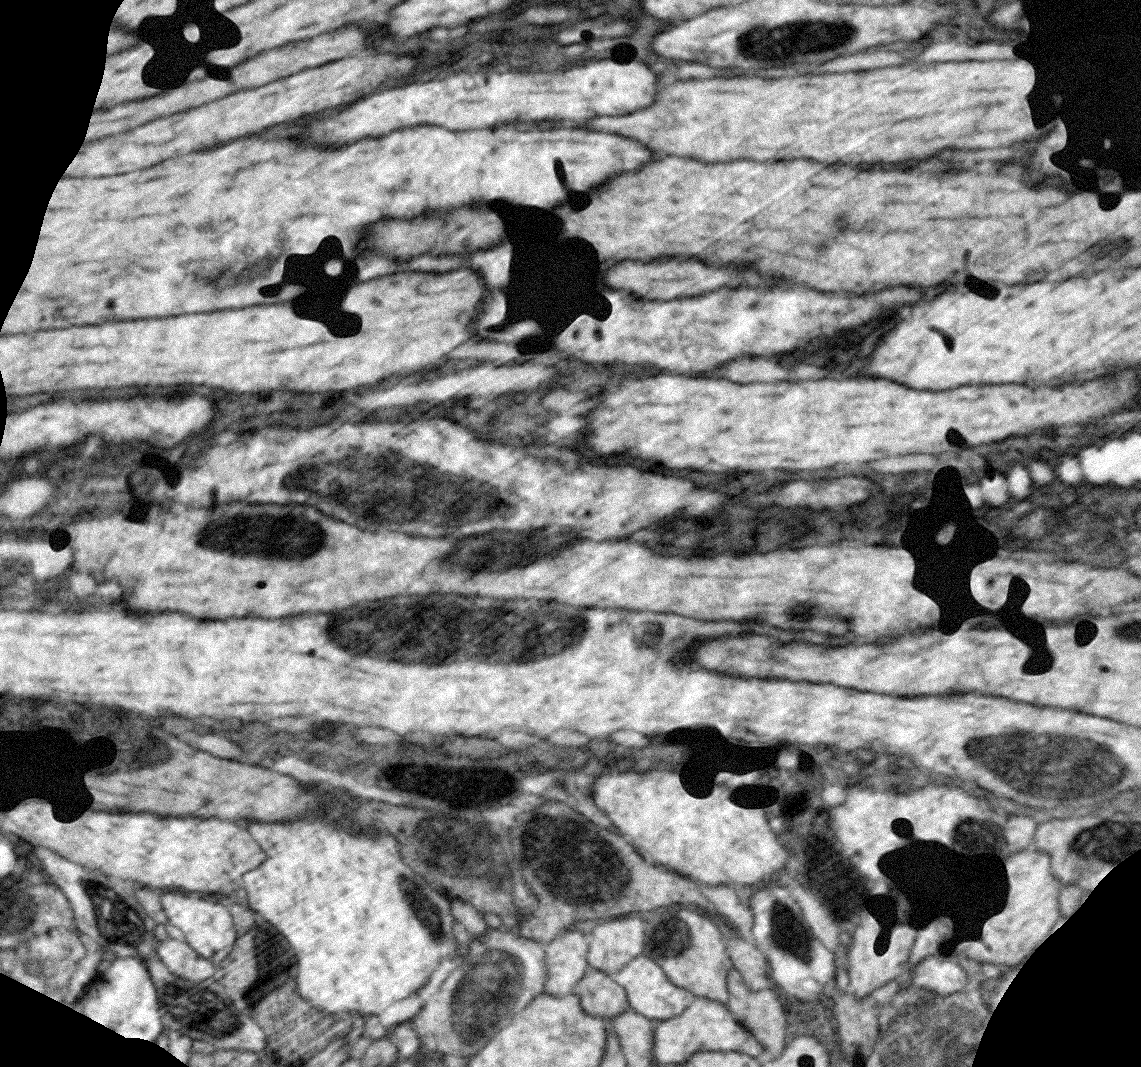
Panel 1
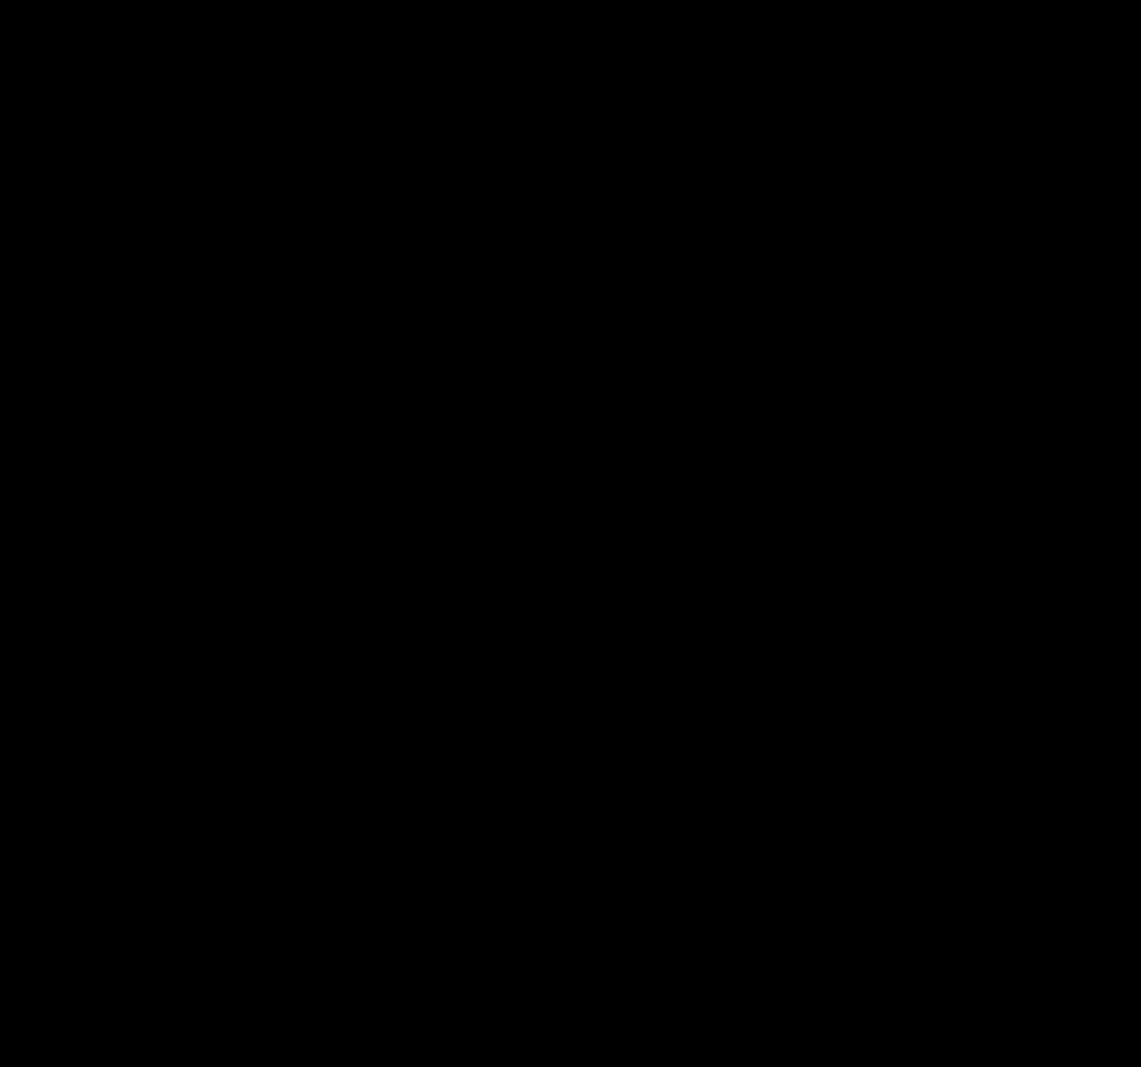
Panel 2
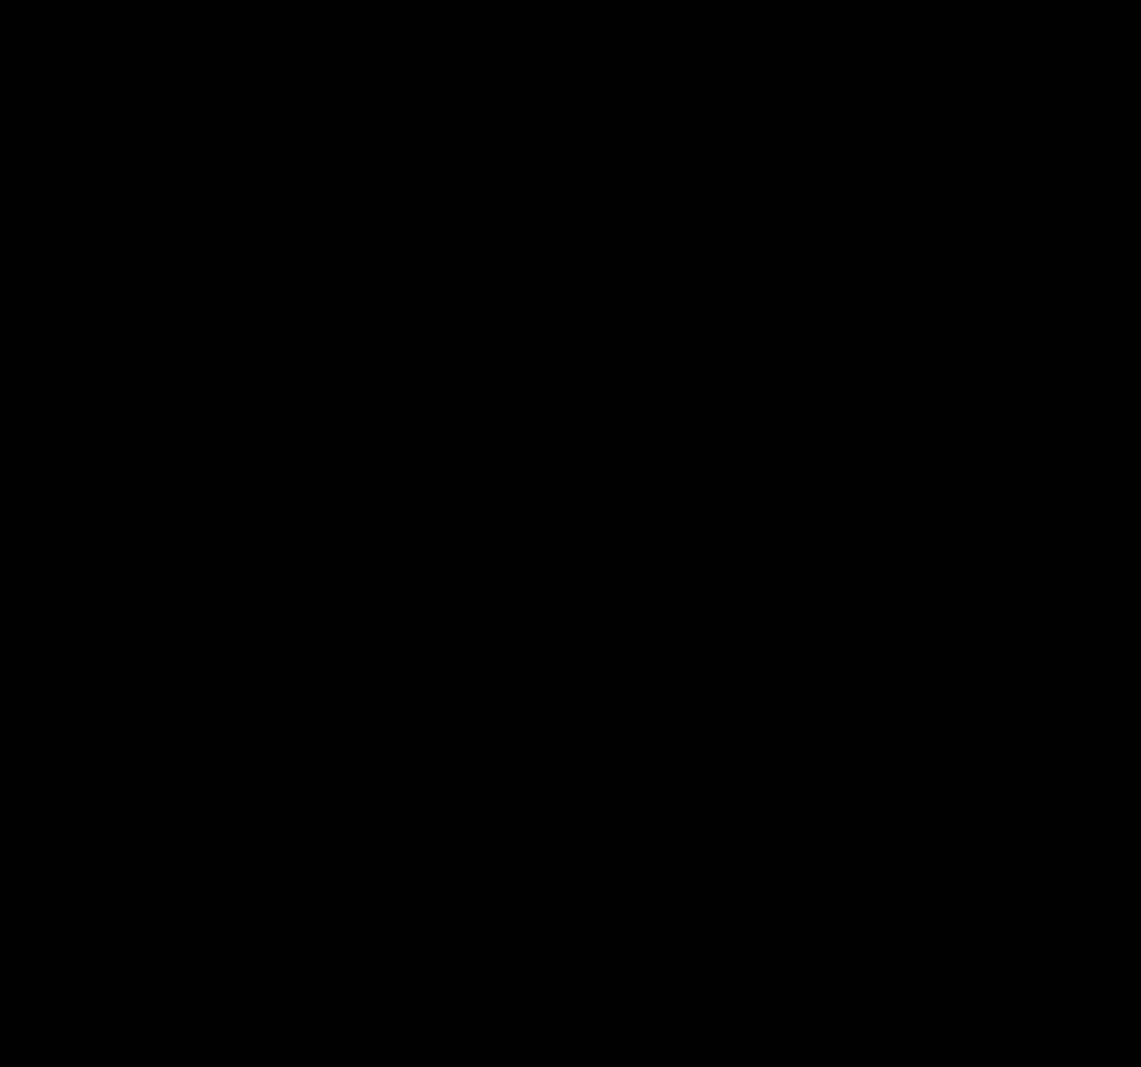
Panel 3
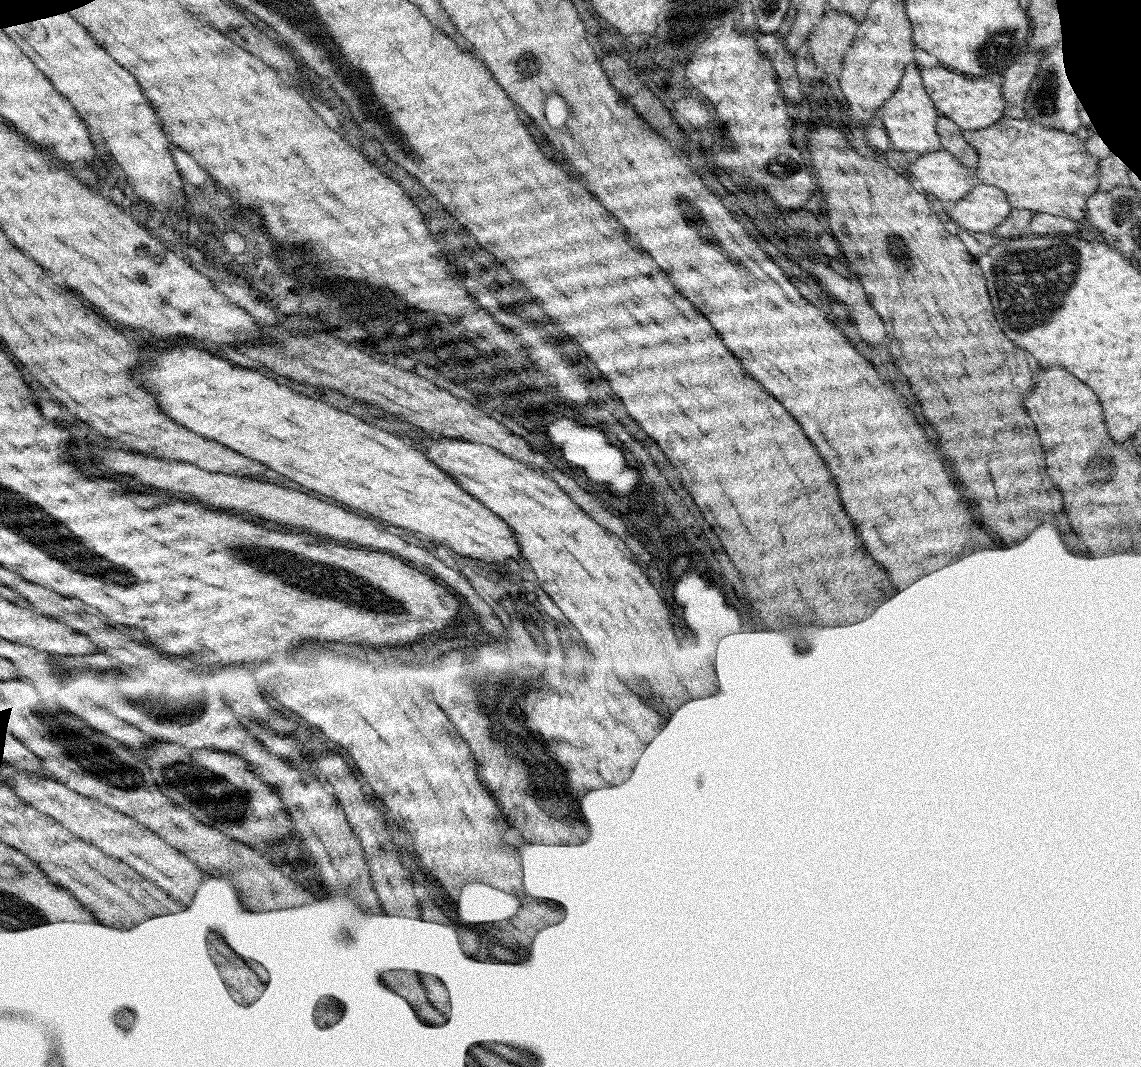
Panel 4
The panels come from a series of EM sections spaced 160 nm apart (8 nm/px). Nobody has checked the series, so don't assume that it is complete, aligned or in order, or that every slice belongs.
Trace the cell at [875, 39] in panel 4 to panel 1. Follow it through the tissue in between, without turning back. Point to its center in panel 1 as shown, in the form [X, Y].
[689, 948]

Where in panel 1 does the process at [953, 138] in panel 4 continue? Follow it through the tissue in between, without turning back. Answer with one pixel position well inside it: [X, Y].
[601, 996]

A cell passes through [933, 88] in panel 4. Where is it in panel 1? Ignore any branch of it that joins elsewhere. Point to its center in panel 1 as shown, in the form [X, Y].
[706, 1025]

